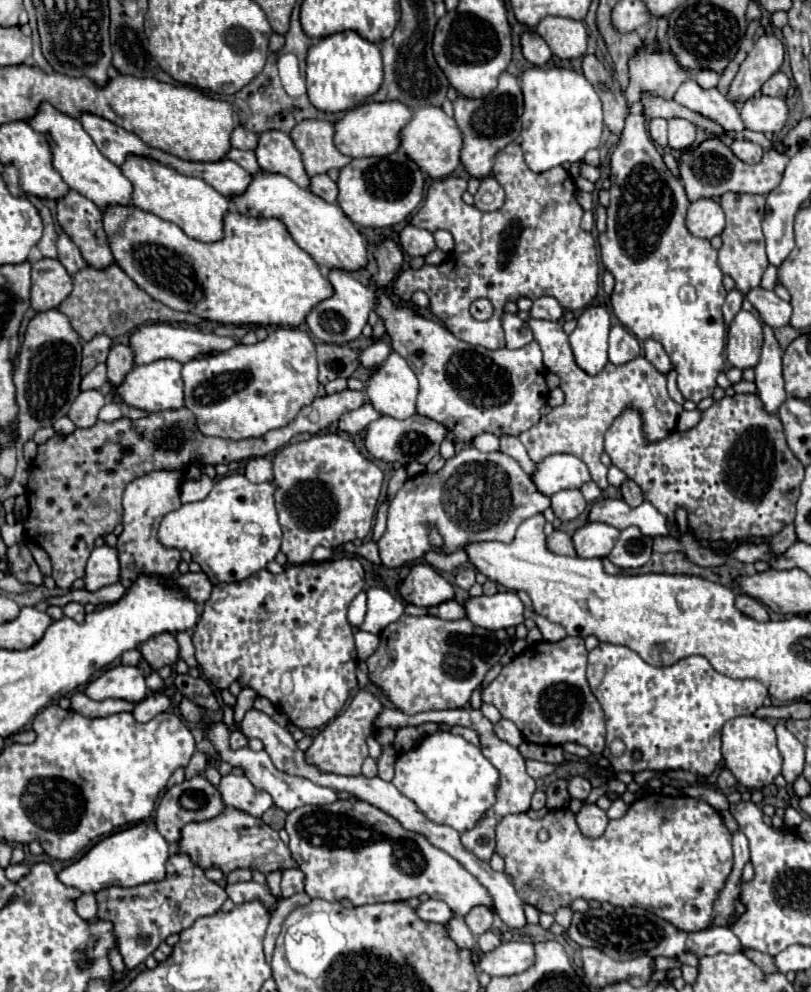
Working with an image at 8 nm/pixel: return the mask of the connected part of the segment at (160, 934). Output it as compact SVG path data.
M176 854L168 858L166 878L160 882L150 882L134 888L112 886L98 892L98 918L112 920L118 950L124 956L126 968L134 968L144 962L152 952L166 942L170 934L180 934L184 928L190 928L198 918L216 914L226 902L226 890L208 880L198 864L192 862L188 854Z

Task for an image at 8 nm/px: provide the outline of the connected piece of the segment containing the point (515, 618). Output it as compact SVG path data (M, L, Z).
M498 592L494 596L478 596L464 602L468 620L488 630L518 626L524 622L524 604L516 592Z

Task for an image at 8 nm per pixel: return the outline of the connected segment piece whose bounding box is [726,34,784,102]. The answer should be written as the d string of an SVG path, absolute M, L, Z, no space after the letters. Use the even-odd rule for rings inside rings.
M760 36L746 60L740 64L726 98L730 102L744 102L762 88L762 84L780 70L784 60L784 46L776 36Z

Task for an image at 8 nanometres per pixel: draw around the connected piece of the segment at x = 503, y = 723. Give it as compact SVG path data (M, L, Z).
M500 720L494 726L494 730L496 730L496 736L500 736L500 740L504 740L504 742L508 742L512 746L520 746L522 740L524 740L518 726L514 722L510 722L510 720Z

